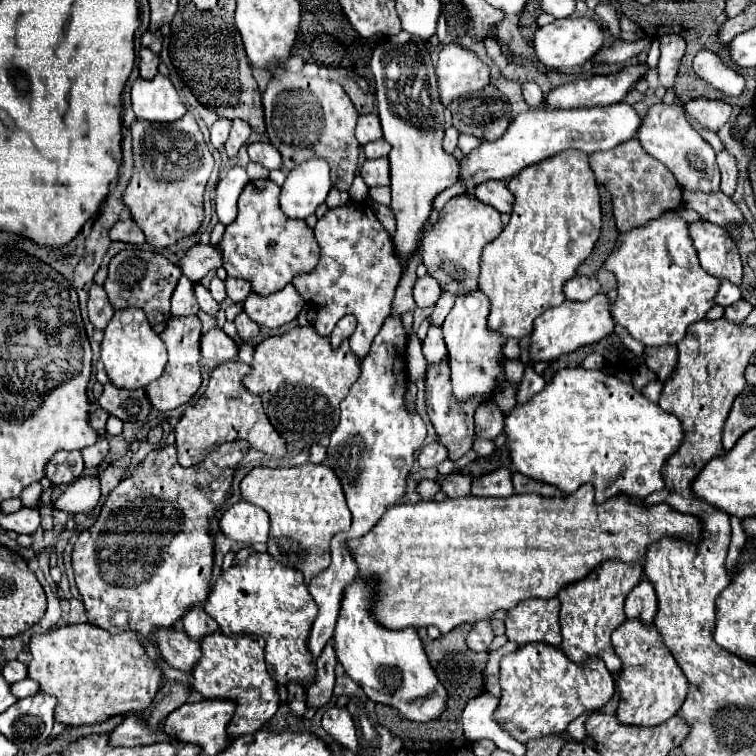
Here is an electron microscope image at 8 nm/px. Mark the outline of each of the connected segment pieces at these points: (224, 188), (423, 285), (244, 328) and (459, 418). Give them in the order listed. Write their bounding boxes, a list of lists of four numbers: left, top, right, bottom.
[[215,165,249,225],[413,275,441,309],[235,311,259,341],[425,357,485,461]]

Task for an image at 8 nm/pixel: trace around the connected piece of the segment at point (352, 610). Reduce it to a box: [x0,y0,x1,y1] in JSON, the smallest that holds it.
[333,577,447,721]

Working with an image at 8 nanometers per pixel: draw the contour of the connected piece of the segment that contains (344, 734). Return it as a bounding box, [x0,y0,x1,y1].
[323,707,357,751]

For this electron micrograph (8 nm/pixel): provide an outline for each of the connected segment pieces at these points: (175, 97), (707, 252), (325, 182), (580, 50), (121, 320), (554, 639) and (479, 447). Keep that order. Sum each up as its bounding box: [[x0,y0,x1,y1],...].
[[131,73,187,123],[689,221,741,285],[281,159,331,219],[535,17,605,69],[101,307,167,389],[507,599,561,647],[473,439,495,457]]

